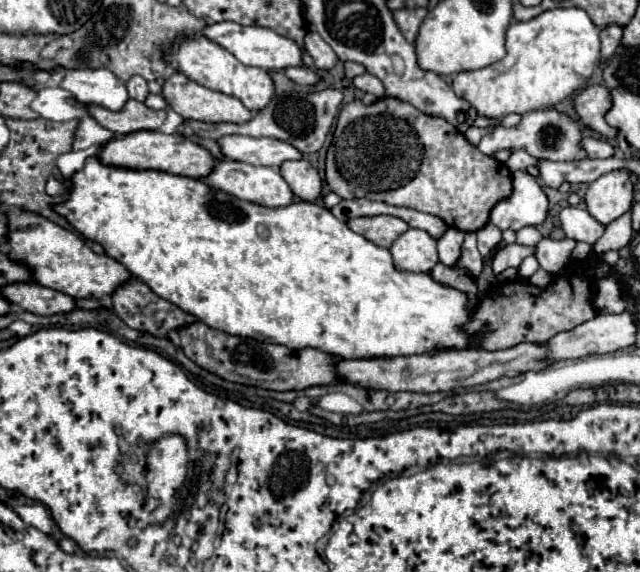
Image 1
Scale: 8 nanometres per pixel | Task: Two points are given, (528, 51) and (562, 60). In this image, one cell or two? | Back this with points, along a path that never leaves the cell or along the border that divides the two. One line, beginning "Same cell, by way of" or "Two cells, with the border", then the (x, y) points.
Same cell, by way of (545, 55)

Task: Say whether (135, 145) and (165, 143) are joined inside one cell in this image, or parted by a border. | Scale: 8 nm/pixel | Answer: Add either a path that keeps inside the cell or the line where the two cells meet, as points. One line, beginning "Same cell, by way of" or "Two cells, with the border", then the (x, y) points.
Same cell, by way of (138, 141)

